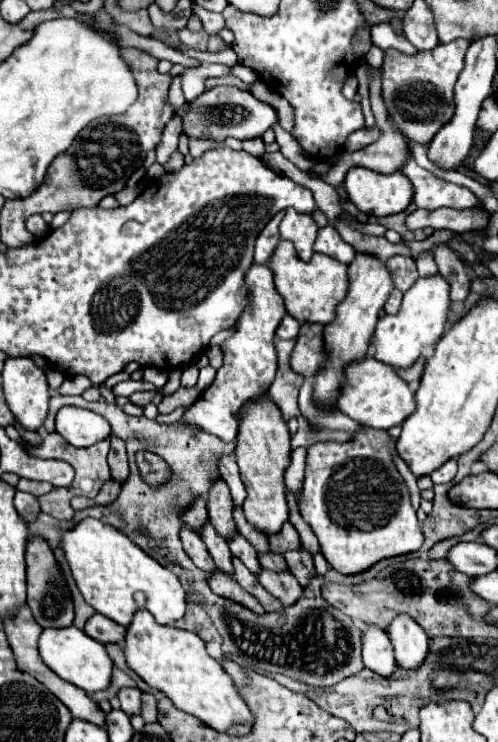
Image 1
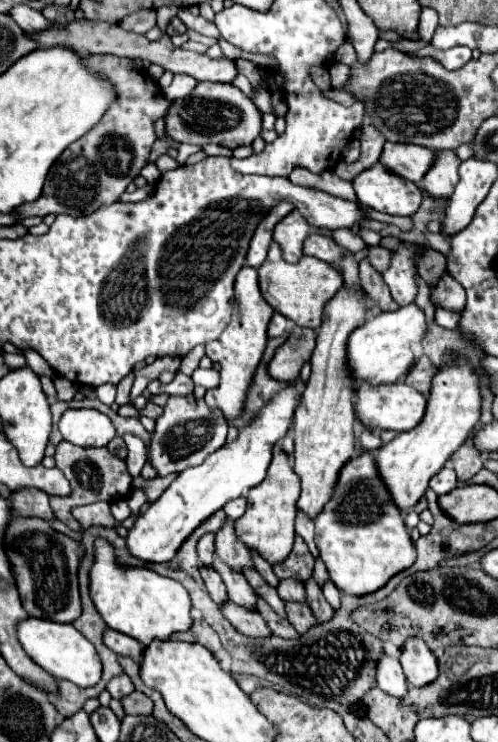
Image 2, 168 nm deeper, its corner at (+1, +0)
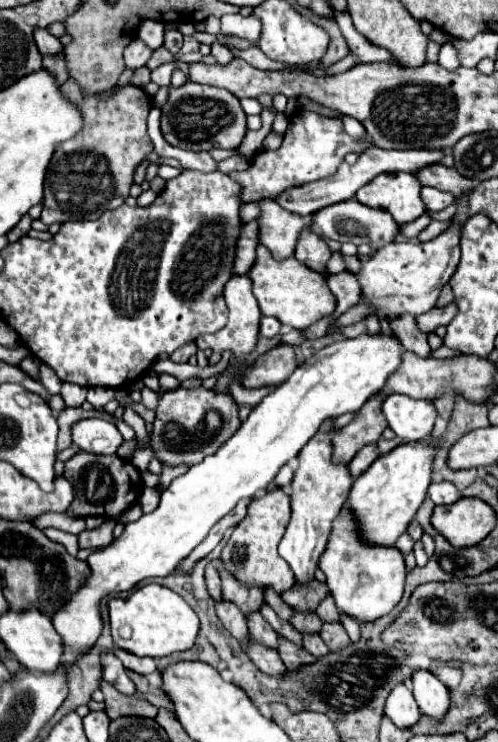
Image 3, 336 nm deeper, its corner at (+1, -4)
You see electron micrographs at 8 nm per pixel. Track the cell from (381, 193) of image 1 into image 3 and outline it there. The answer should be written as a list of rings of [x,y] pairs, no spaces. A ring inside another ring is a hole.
[[[396,173],[396,175],[378,175],[362,189],[358,189],[356,199],[362,205],[390,211],[396,223],[410,223],[418,219],[426,207],[418,195],[422,185],[414,175]]]

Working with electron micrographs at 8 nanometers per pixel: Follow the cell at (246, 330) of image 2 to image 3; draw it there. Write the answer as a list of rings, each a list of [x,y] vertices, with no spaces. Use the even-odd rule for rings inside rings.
[[[232,275],[230,277],[230,281],[224,287],[224,299],[226,299],[226,305],[228,305],[228,323],[220,331],[216,331],[214,335],[200,335],[196,339],[198,349],[212,349],[214,353],[224,353],[226,349],[230,349],[232,357],[238,359],[238,367],[234,371],[226,369],[226,373],[218,379],[218,383],[216,383],[218,389],[224,389],[224,387],[230,385],[234,375],[242,369],[242,365],[244,365],[246,357],[250,355],[250,351],[256,347],[258,327],[260,327],[260,317],[262,317],[258,301],[252,295],[252,281],[246,275]]]

